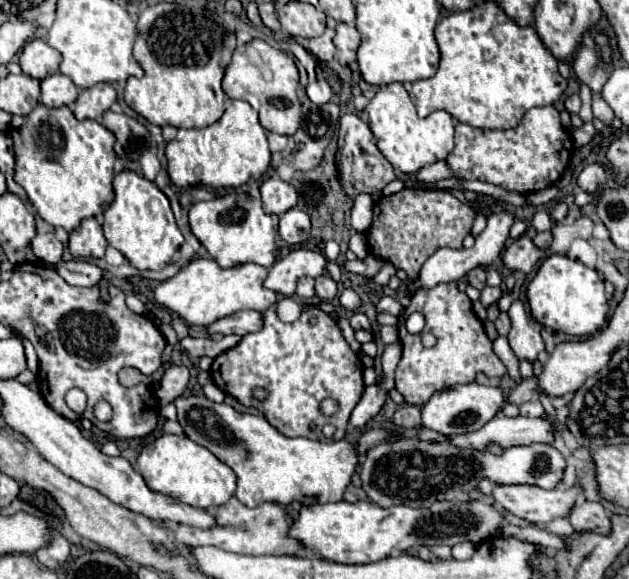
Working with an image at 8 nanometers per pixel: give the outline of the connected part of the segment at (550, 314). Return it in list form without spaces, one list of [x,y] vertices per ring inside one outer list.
[[[559,254],[543,260],[537,276],[529,282],[527,300],[531,306],[531,314],[539,324],[571,336],[591,336],[593,332],[597,332],[605,324],[609,310],[605,284],[597,270],[587,268],[579,260],[571,260]]]

